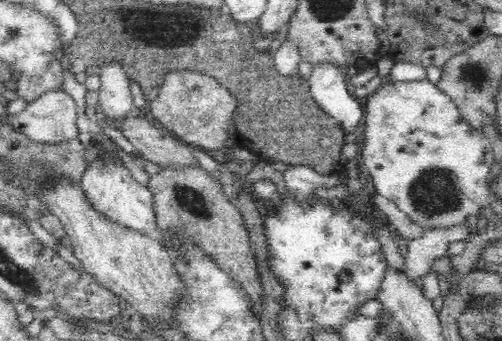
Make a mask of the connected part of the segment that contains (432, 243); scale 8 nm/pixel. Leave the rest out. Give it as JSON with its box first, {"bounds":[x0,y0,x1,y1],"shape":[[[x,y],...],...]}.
{"bounds":[405,222,471,284],"shape":[[[464,222],[451,228],[425,229],[422,237],[408,243],[405,276],[413,284],[419,283],[423,275],[432,272],[436,259],[447,254],[448,247],[455,241],[467,241],[471,237],[469,223]]]}

